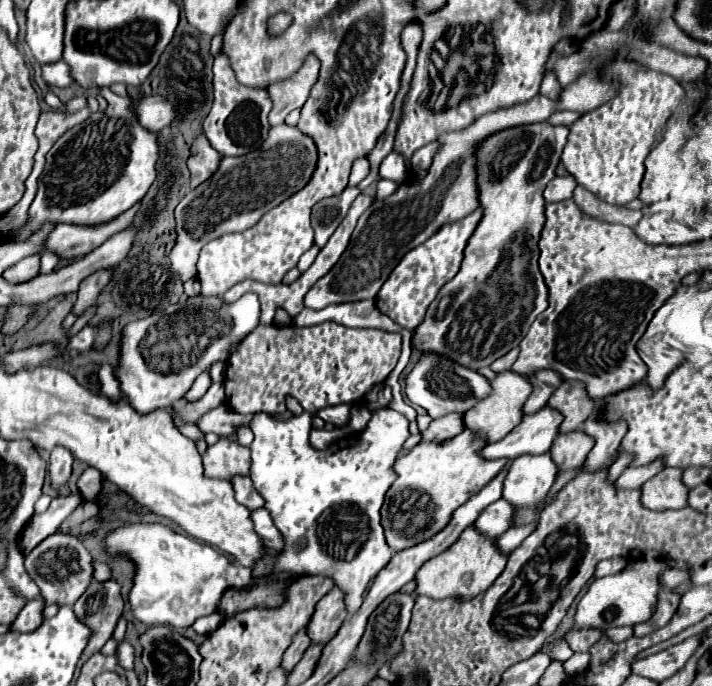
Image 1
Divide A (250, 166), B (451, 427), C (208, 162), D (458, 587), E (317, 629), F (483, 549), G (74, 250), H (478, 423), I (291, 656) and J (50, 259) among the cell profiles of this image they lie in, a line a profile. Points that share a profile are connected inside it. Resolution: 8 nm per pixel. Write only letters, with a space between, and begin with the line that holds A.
A
B
C
D F
E
G
H
I
J

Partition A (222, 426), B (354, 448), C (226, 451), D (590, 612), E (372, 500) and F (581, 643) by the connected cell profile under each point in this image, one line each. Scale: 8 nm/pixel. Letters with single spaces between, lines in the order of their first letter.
A
B E
C
D
F

